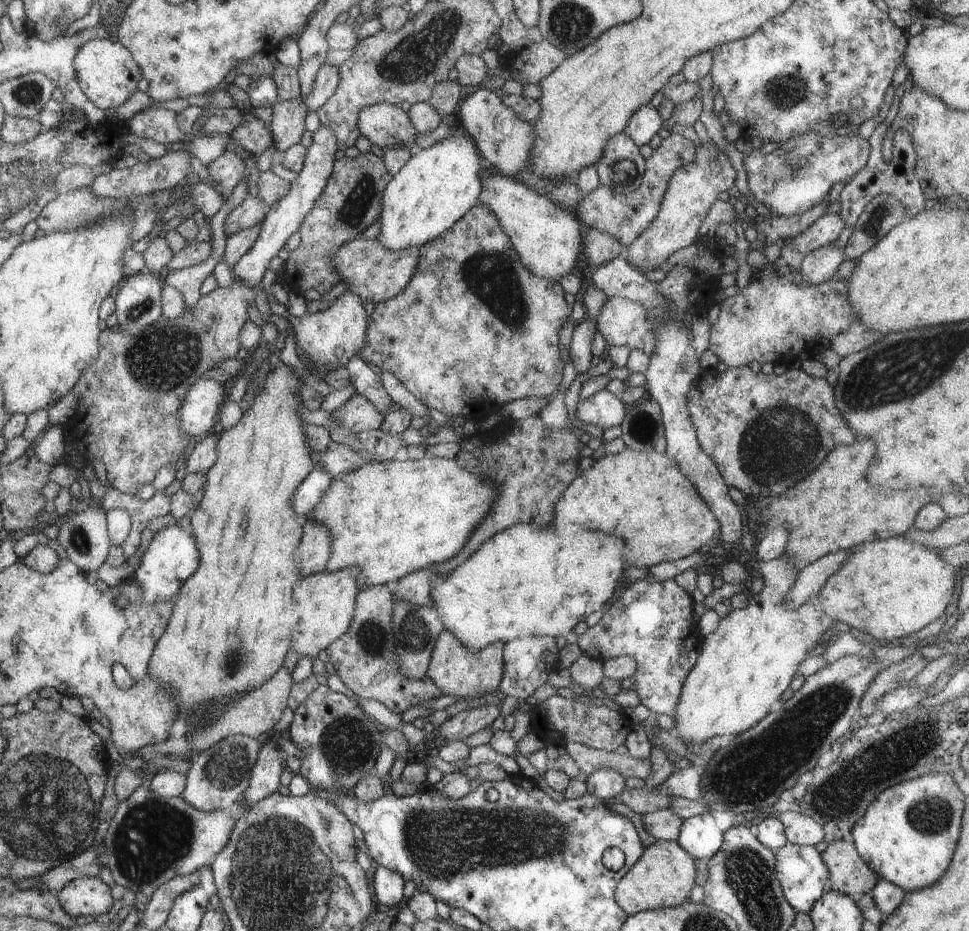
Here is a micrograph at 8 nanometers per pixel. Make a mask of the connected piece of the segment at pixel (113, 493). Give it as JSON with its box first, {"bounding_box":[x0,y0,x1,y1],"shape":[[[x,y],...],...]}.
{"bounding_box":[101,489,170,559],"shape":[[[116,489],[106,490],[101,504],[104,510],[122,507],[128,510],[132,519],[131,533],[125,544],[121,546],[124,556],[128,559],[137,552],[140,535],[149,528],[150,521],[170,513],[170,497],[166,497],[162,491],[156,491],[152,498],[142,500],[136,495],[125,495]]]}

